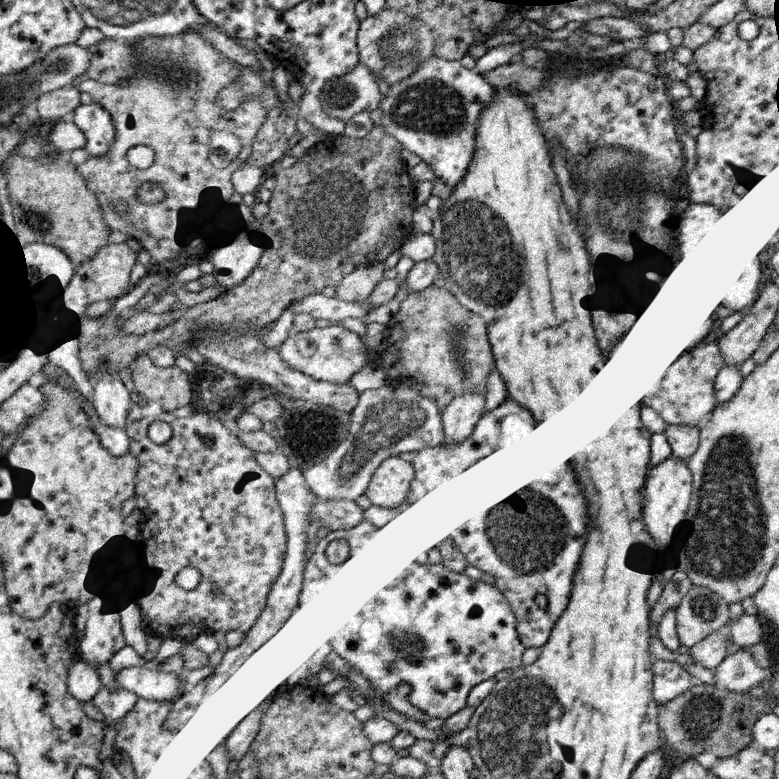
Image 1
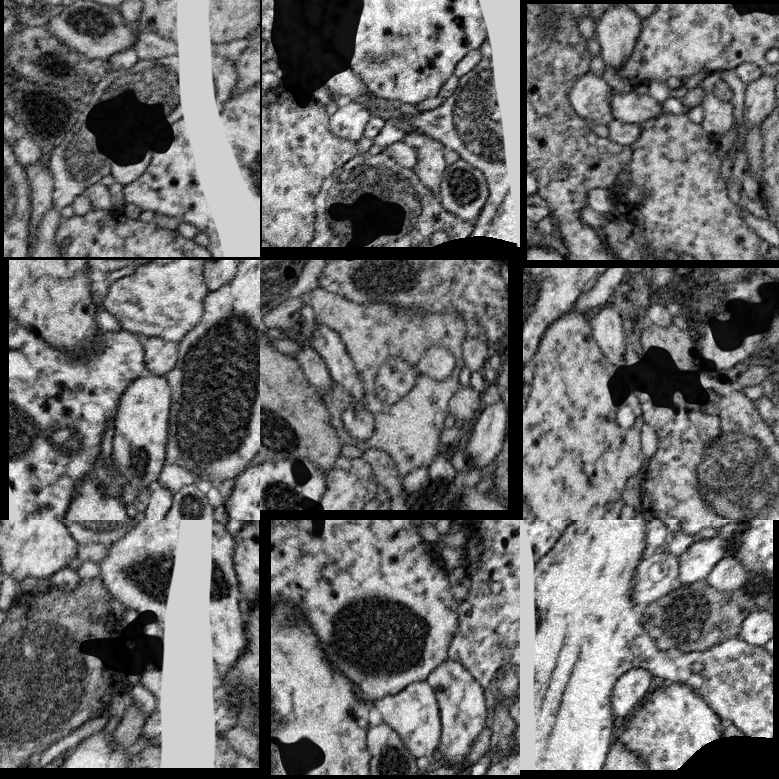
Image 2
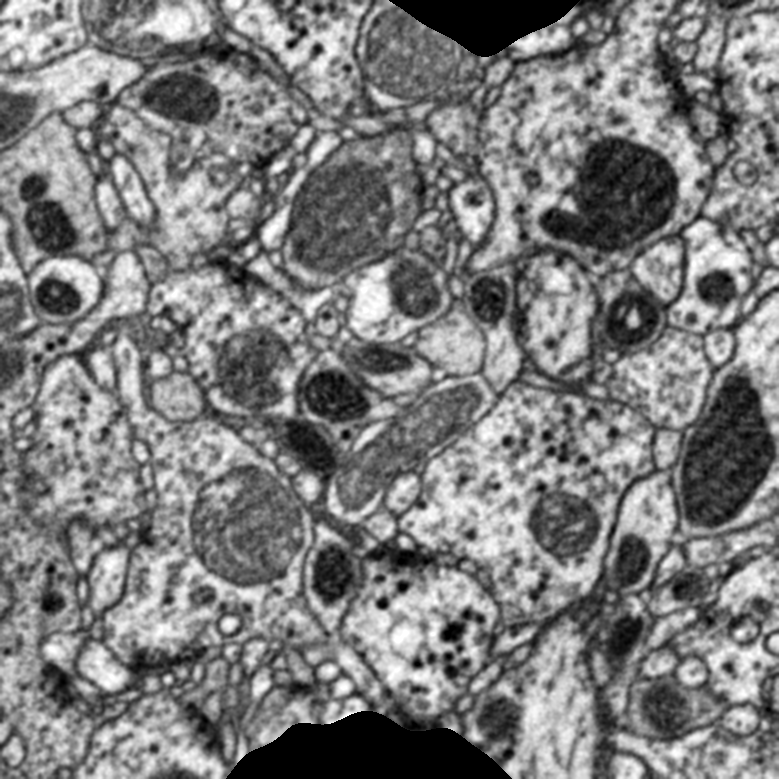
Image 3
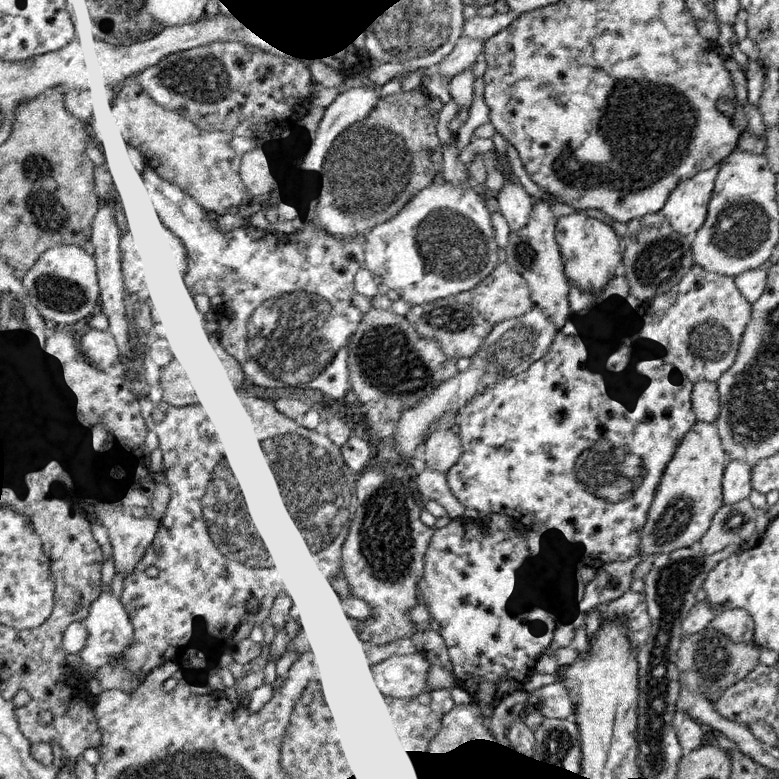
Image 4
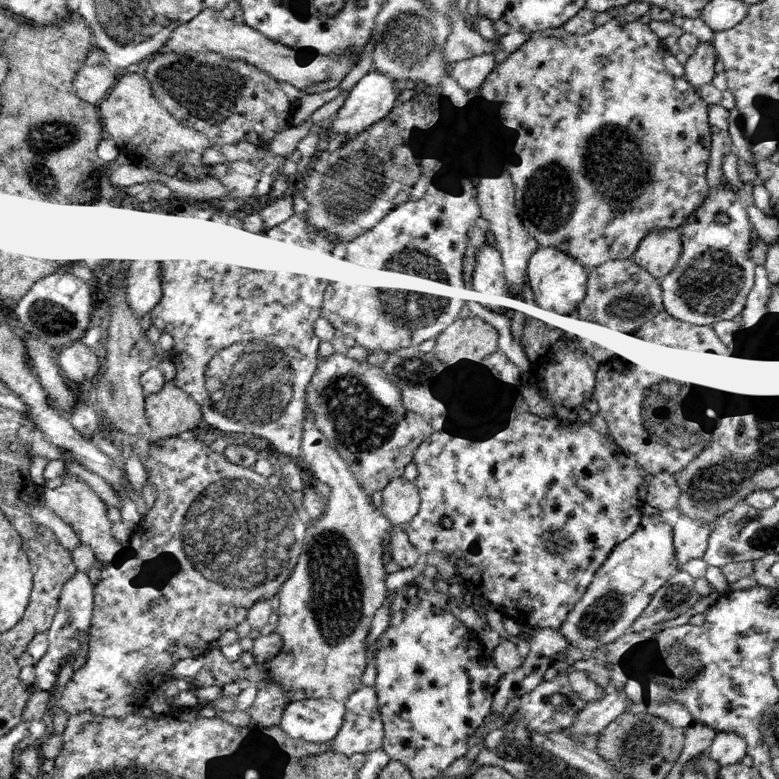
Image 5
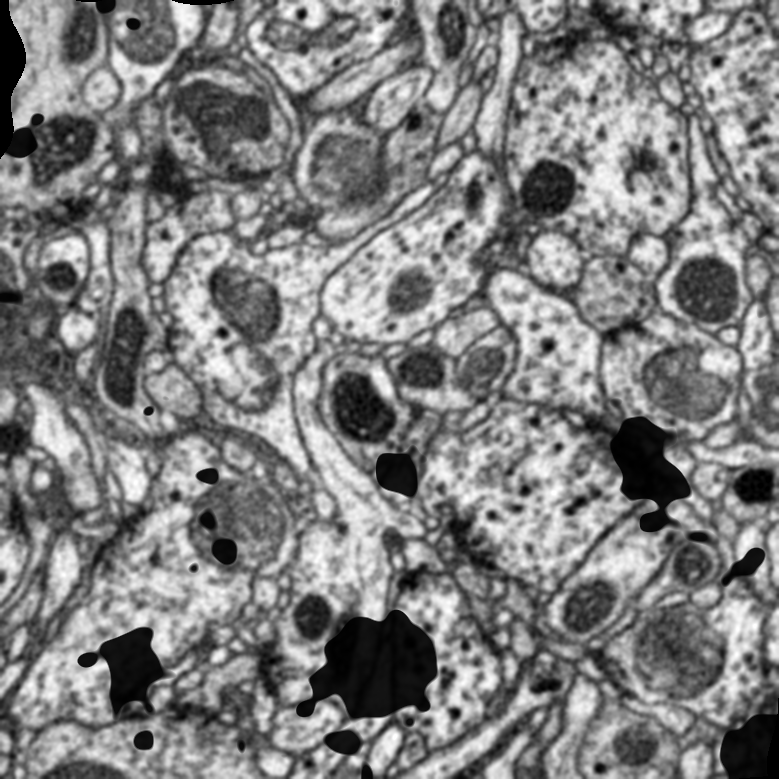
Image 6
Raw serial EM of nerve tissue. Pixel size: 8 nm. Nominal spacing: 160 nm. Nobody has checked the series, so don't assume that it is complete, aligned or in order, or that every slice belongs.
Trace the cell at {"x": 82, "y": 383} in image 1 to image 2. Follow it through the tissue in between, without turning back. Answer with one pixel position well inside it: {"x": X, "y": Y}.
{"x": 603, "y": 294}

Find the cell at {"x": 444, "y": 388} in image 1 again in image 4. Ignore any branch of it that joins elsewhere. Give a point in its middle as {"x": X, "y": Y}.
{"x": 505, "y": 296}

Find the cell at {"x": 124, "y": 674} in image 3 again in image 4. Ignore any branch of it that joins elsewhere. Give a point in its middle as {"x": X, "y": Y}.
{"x": 109, "y": 632}

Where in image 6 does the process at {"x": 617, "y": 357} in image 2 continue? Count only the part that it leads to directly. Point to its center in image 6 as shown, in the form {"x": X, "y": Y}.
{"x": 77, "y": 329}

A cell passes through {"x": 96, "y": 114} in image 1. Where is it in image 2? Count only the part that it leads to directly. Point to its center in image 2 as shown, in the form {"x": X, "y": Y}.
{"x": 327, "y": 342}

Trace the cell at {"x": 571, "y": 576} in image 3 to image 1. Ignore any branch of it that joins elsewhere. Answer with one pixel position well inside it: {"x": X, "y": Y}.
{"x": 527, "y": 524}

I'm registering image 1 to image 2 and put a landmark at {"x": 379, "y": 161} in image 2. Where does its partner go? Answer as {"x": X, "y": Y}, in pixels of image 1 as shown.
{"x": 401, "y": 775}

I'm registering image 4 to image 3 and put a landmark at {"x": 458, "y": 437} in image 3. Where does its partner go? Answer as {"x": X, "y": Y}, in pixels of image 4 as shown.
{"x": 500, "y": 393}

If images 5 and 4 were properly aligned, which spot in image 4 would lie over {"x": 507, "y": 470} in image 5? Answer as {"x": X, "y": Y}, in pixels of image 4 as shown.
{"x": 551, "y": 409}

